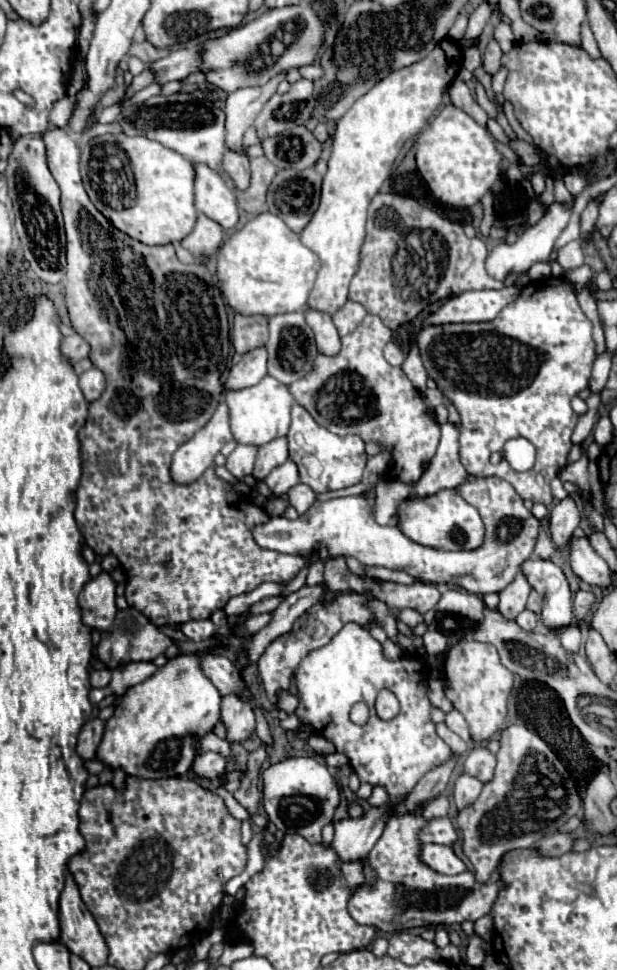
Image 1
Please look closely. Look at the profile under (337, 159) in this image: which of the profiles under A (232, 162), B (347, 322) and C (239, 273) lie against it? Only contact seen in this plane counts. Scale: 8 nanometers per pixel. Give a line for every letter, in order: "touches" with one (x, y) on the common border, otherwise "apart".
A: apart
B: touches (340, 308)
C: touches (318, 265)

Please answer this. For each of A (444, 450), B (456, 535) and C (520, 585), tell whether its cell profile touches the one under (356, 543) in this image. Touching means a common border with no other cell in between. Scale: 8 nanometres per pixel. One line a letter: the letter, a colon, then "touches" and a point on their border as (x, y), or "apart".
A: touches (463, 482)
B: touches (448, 550)
C: touches (509, 583)

